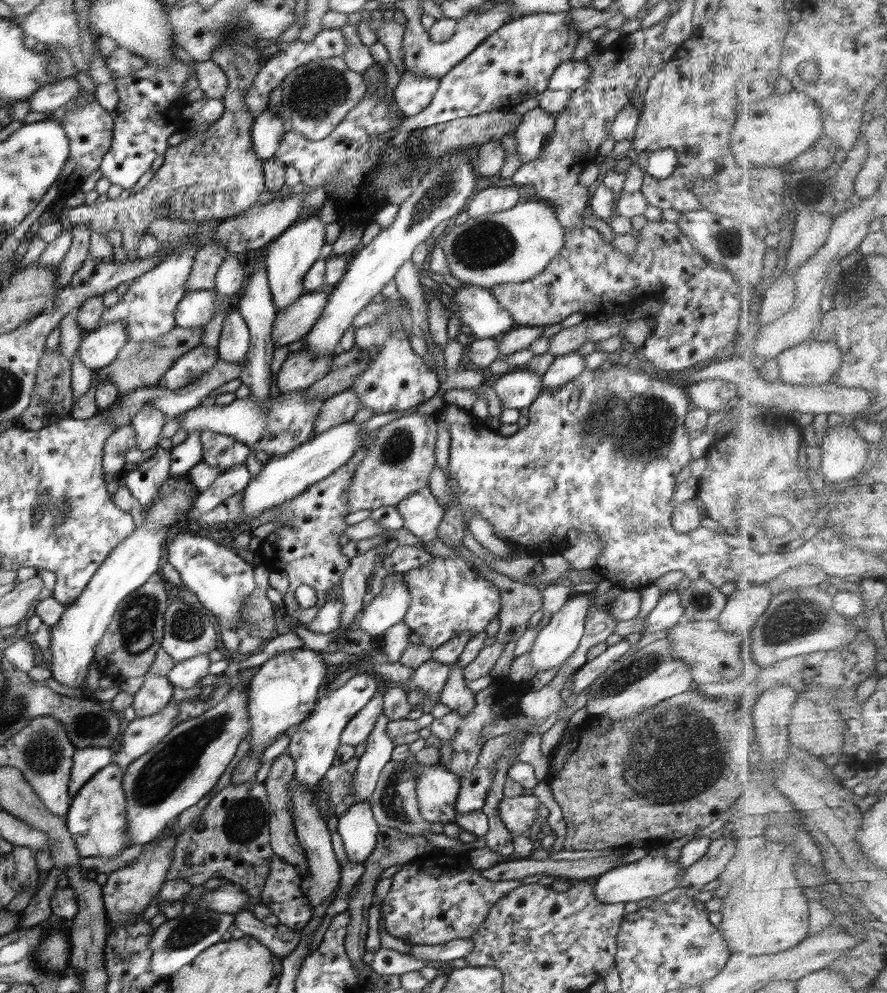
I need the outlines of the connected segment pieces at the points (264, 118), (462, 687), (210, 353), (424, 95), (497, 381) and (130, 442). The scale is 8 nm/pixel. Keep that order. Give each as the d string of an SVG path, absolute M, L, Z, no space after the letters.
M269 108L253 120L251 139L259 159L266 162L275 156L284 133L282 118Z
M454 663L449 670L446 684L439 694L439 701L448 705L460 716L465 716L475 707L475 692L468 689L466 684L463 677L463 667Z
M202 344L192 348L190 352L186 352L181 358L166 371L166 374L159 380L158 386L166 387L170 390L176 390L196 382L205 372L210 372L210 369L218 362L217 348L207 348Z
M404 74L393 93L397 110L407 117L422 112L432 102L440 80L420 74Z
M525 368L510 369L506 374L490 379L504 409L521 410L531 404L543 391L540 375Z
M128 426L116 429L103 448L103 471L116 477L128 468L124 455L130 448L137 448L137 438L134 427Z

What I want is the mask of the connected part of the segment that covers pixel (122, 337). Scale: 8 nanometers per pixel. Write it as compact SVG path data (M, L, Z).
M124 322L102 324L84 336L78 356L94 372L95 369L100 370L116 359L126 343L126 324Z

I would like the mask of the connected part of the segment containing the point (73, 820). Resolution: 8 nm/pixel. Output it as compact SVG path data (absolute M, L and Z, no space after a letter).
M110 764L92 776L70 802L65 824L82 857L120 856L131 844L126 836L126 796L122 787L125 768Z

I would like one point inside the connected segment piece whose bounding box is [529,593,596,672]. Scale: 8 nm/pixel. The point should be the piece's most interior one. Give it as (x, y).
(555, 642)

